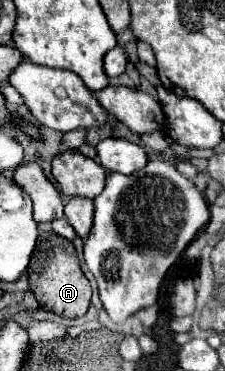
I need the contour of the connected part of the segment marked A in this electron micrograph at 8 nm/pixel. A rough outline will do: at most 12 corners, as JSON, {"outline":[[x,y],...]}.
{"outline":[[49,232],[33,254],[31,292],[67,318],[87,312],[91,286],[75,246]]}

